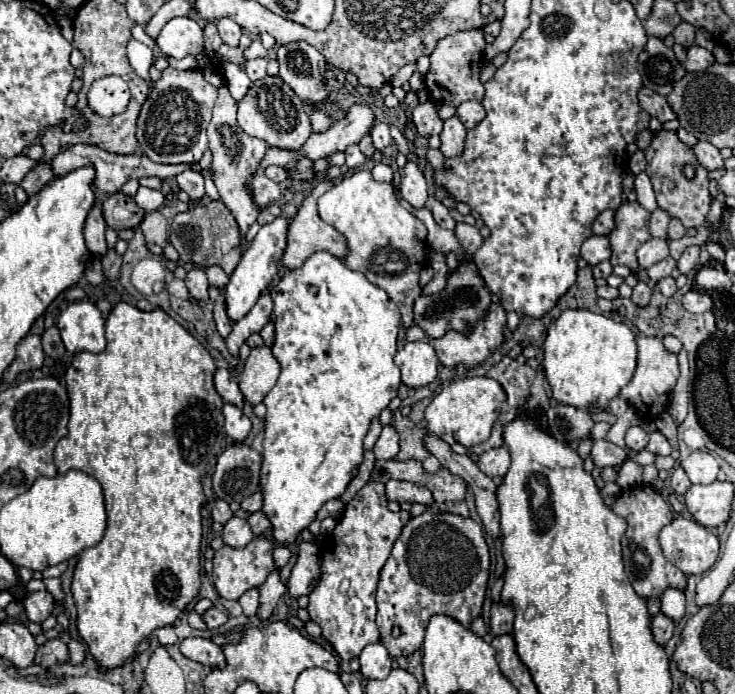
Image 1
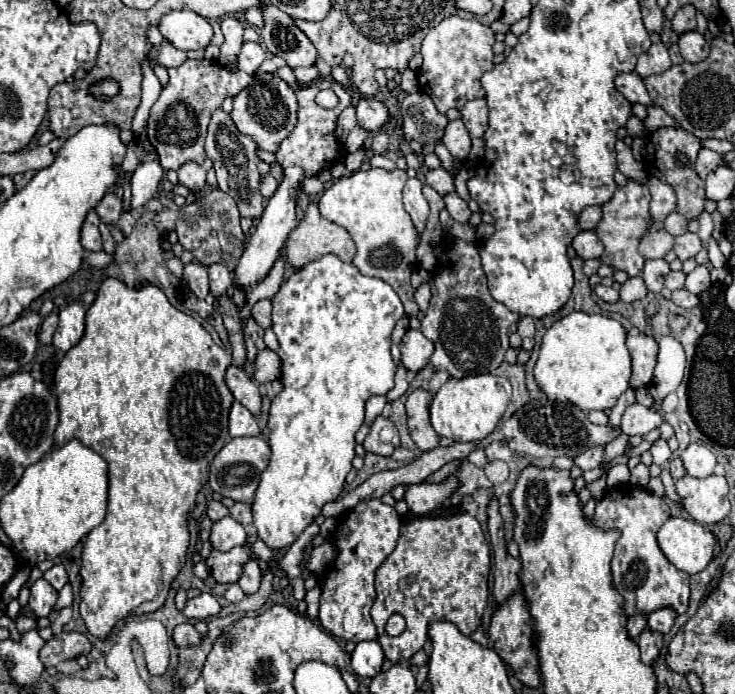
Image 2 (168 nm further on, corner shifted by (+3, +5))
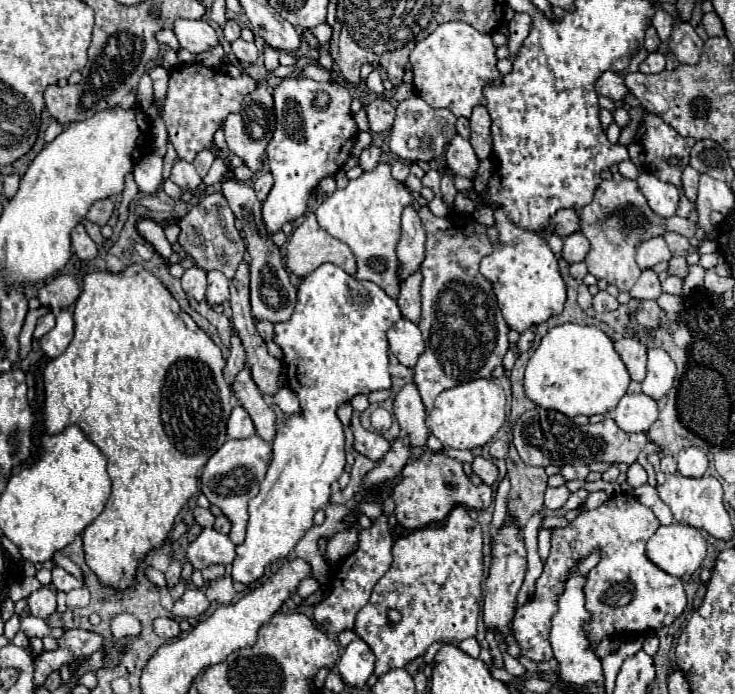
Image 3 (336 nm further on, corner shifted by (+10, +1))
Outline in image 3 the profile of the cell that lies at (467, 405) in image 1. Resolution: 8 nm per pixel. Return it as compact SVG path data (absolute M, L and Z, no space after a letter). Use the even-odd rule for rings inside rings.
M478 378L450 390L438 394L434 410L428 414L430 432L442 442L444 448L456 450L472 450L476 446L484 446L492 440L498 428L506 420L506 396L504 390L492 380Z

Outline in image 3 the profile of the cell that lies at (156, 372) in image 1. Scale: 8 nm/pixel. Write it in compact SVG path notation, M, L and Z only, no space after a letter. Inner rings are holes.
M130 264L126 270L112 274L112 272L90 272L82 280L82 292L74 304L74 340L70 346L54 360L46 364L44 370L44 390L46 390L46 402L44 402L44 424L48 434L60 434L66 426L80 426L88 438L104 452L108 458L108 474L112 480L112 494L102 510L102 514L84 530L84 552L88 566L96 572L96 576L106 586L116 588L128 588L134 584L134 572L140 562L152 548L162 546L168 532L172 530L176 514L182 510L182 506L198 492L198 472L204 468L206 460L226 442L226 422L232 410L230 404L230 386L226 384L222 370L226 366L226 360L220 352L220 348L206 336L204 330L196 326L196 322L180 308L180 304L174 300L174 296L168 292L168 288L162 284L160 278L150 274L142 264Z

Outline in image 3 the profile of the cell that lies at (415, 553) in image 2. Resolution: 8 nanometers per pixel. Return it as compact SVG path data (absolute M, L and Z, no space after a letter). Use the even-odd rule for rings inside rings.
M454 506L446 518L446 524L440 526L440 528L420 528L420 530L414 530L412 534L408 536L402 536L400 540L396 540L394 544L394 550L392 550L392 556L394 556L394 562L390 566L390 570L378 580L378 584L374 586L374 592L368 600L368 604L356 614L356 634L372 648L372 652L376 654L376 668L374 668L374 674L376 676L384 676L388 670L394 670L394 668L402 668L406 666L408 662L412 662L414 658L418 656L424 656L426 650L430 648L430 644L434 644L436 640L446 640L446 642L462 642L470 636L476 634L476 622L478 622L478 614L480 614L480 608L482 608L482 576L484 576L484 566L482 566L482 532L480 532L480 524L476 520L470 518L468 510L464 506ZM388 610L398 610L402 614L400 622L398 624L390 624L388 622Z

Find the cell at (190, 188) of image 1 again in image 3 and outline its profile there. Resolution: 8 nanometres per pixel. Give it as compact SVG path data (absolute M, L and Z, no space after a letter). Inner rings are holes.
M184 160L174 162L172 172L170 172L170 180L176 182L182 190L196 190L202 182L202 178L194 170L194 166L190 162L184 162Z

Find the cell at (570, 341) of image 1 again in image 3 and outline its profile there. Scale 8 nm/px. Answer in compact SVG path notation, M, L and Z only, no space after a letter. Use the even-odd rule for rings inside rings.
M562 324L548 330L530 358L526 366L524 392L534 404L574 418L578 414L592 416L614 410L626 394L628 384L630 374L614 350L612 340L600 328Z

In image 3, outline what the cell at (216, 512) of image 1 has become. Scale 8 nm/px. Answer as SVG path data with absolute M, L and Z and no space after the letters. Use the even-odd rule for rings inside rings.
M194 508L194 520L202 526L202 528L212 528L214 526L214 516L208 508Z

